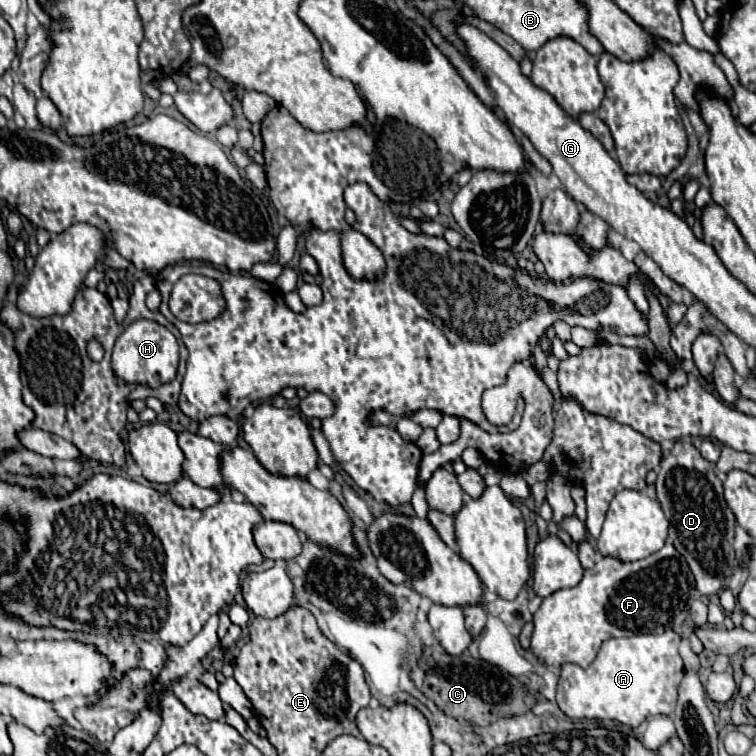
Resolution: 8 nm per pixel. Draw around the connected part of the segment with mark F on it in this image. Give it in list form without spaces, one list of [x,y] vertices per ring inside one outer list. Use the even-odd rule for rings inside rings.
[[[670,543],[634,563],[602,557],[592,569],[584,571],[584,579],[576,587],[560,589],[542,599],[540,609],[534,613],[530,651],[548,667],[562,667],[564,663],[588,667],[602,641],[638,633],[664,633],[678,615],[688,611],[692,599],[692,573]]]

